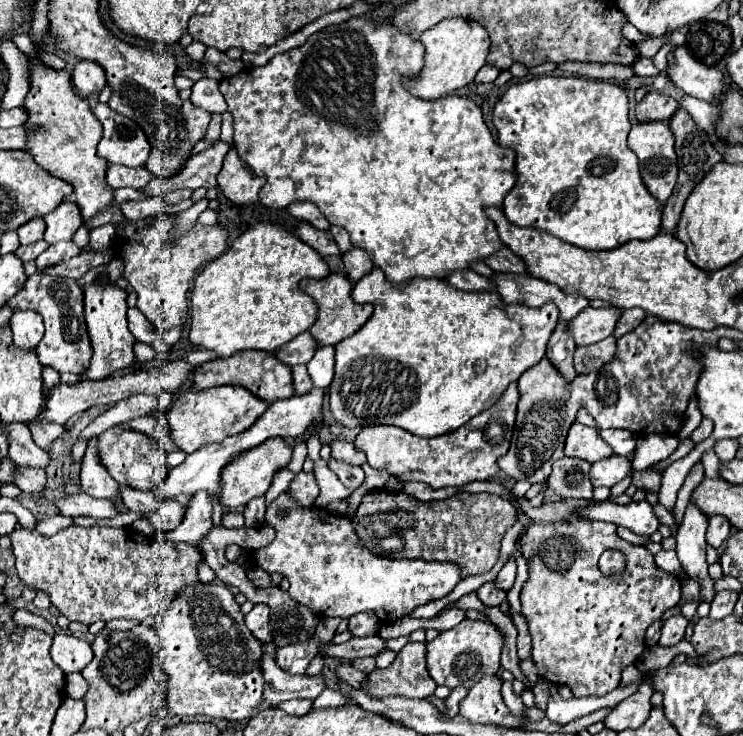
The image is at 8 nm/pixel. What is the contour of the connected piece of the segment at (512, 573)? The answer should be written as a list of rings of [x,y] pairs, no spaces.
[[[510,560],[500,572],[498,572],[498,588],[502,590],[510,590],[512,584],[514,584],[514,578],[516,578],[516,562]]]

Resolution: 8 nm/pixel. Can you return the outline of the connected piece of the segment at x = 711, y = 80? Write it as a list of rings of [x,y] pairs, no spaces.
[[[684,46],[674,50],[674,66],[668,70],[672,82],[690,96],[696,96],[706,102],[718,102],[722,92],[726,90],[726,76],[718,68],[706,68],[698,60],[694,60]]]

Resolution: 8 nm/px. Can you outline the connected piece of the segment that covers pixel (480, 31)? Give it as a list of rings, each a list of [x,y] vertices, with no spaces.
[[[460,16],[438,22],[436,26],[432,26],[430,30],[426,30],[420,36],[420,42],[426,48],[424,66],[416,78],[406,76],[402,80],[402,84],[408,88],[408,92],[412,92],[414,96],[418,96],[422,100],[440,100],[440,98],[452,94],[454,90],[470,84],[474,80],[476,72],[486,64],[486,54],[488,54],[488,46],[490,46],[488,32],[478,22],[460,18]]]

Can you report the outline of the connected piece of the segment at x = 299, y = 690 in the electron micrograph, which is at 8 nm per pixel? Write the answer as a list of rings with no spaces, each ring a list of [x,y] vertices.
[[[264,654],[262,658],[262,670],[264,670],[264,702],[270,706],[276,706],[284,700],[296,700],[296,698],[308,698],[316,700],[318,694],[326,688],[324,686],[324,674],[320,676],[294,676],[278,668],[272,656]]]

